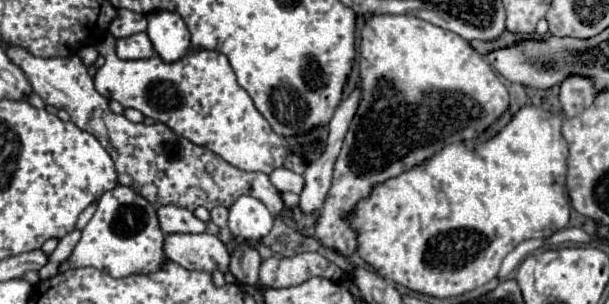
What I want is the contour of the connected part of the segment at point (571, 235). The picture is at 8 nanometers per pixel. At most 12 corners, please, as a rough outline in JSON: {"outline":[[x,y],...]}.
{"outline":[[565,228],[553,234],[547,242],[589,242],[581,228]]}

